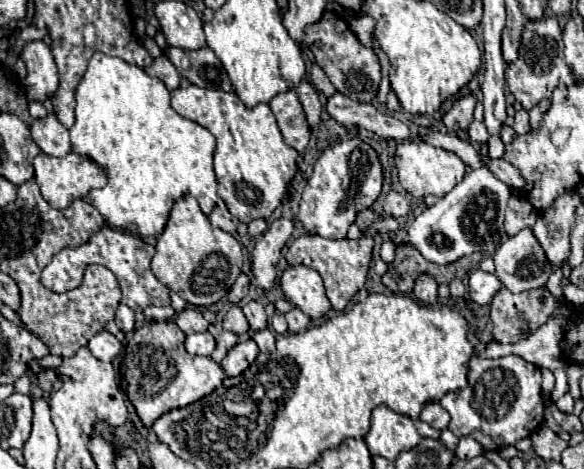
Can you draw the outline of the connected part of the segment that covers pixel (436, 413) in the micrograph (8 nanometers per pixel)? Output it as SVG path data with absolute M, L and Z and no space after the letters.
M431 402L431 404L427 404L427 406L423 408L419 420L427 422L429 426L433 426L433 428L437 428L437 430L443 430L443 428L447 428L447 424L449 424L449 414L447 414L439 404Z

